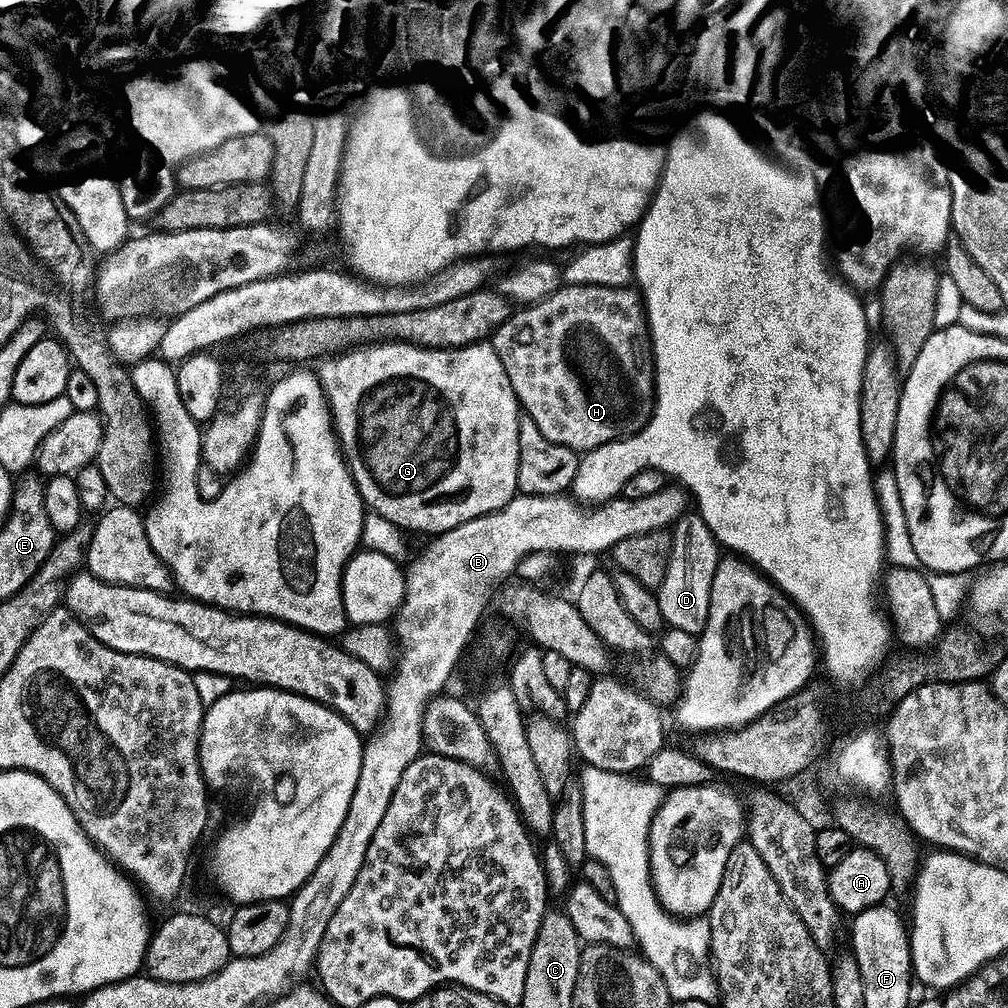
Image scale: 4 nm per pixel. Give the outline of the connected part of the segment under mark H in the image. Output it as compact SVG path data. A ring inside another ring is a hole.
M565 285L543 302L529 305L519 309L495 331L490 343L495 353L502 359L502 366L510 377L511 386L517 398L520 400L521 409L534 420L536 426L544 438L562 447L568 447L576 453L587 454L608 445L612 441L621 440L640 432L648 425L649 418L655 408L655 371L652 362L646 353L647 339L646 313L643 308L643 299L632 288L608 288L608 287L574 287Z

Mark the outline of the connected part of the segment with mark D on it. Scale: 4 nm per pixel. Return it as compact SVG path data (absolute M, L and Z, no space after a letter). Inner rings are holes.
M699 514L684 516L677 522L672 536L670 532L670 551L666 559L669 569L666 570L665 581L658 589L662 618L669 629L685 631L699 638L706 630L707 619L710 618L711 591L722 559L720 544Z

